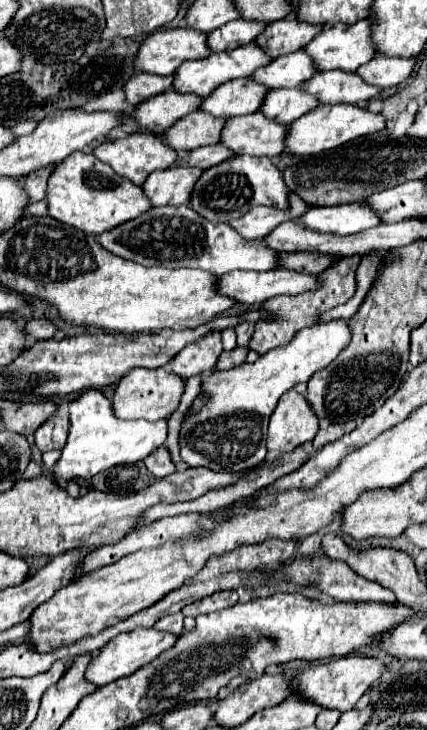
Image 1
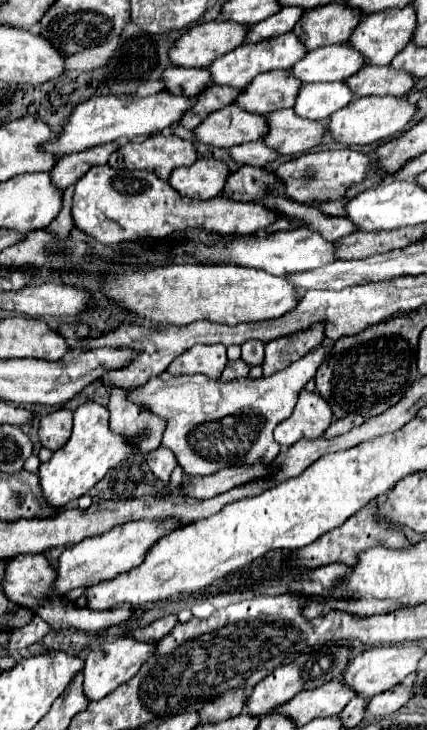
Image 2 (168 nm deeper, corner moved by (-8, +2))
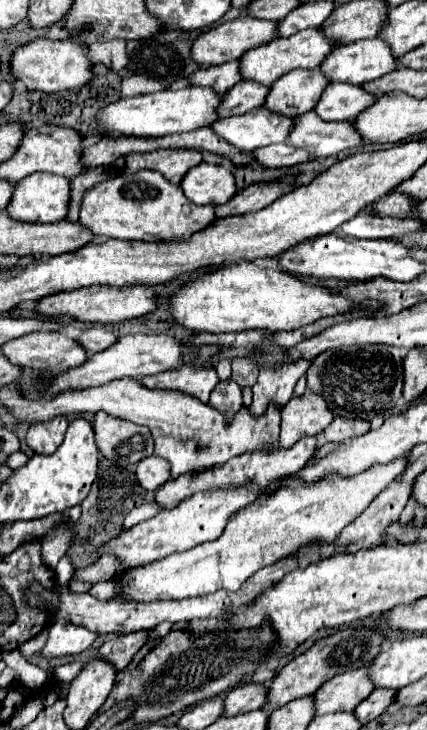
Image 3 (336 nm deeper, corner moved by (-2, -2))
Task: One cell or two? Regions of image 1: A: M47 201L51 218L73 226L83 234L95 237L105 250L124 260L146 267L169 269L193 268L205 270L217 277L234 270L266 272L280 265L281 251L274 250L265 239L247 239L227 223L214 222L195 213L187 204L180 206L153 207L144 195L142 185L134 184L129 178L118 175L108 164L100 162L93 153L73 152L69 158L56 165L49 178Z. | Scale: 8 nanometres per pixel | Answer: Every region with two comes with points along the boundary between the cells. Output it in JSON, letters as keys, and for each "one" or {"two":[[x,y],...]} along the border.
{"A":{"two":[[153,207],[141,216],[126,221],[95,237]]}}

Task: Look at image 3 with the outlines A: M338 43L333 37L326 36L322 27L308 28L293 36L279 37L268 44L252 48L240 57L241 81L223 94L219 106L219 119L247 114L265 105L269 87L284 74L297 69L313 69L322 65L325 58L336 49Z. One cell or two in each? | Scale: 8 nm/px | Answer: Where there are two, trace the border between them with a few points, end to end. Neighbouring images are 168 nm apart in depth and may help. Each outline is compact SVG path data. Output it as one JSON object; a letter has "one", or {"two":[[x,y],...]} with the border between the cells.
{"A":{"two":[[242,78],[253,79],[268,87]]}}

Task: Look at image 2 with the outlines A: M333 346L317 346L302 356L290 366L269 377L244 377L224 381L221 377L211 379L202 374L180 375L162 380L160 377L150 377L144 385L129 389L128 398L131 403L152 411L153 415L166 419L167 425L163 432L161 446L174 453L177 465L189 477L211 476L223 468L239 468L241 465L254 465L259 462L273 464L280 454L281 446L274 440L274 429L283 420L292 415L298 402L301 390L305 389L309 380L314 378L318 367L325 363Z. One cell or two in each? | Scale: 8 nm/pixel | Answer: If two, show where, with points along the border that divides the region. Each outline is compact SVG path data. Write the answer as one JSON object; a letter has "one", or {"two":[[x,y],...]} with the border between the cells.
{"A":"one"}

